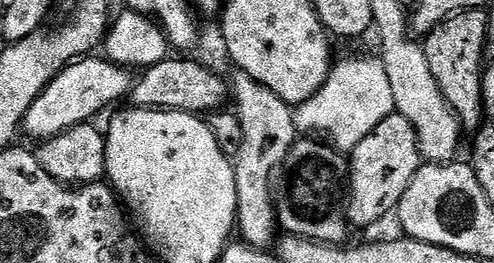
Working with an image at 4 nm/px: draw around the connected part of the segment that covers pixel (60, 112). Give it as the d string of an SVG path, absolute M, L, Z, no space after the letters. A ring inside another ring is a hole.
M81 58L62 69L48 84L46 90L35 99L26 110L22 132L33 136L36 142L43 142L58 136L68 129L82 123L87 123L94 116L116 104L120 99L131 93L134 76L129 69L120 64L113 64L107 58Z

